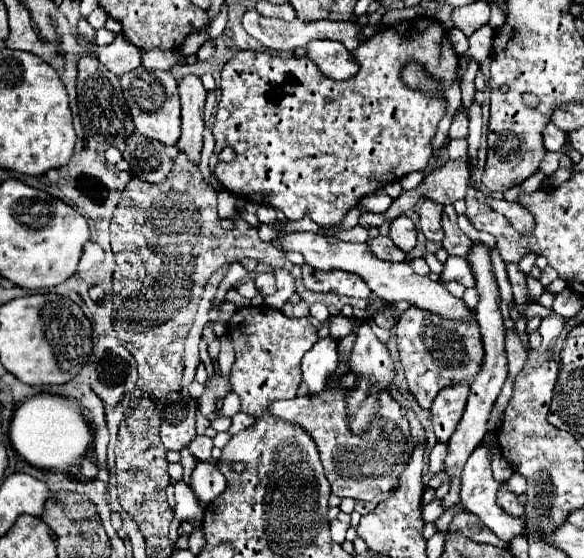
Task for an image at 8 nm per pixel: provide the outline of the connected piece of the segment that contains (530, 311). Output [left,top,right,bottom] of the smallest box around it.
[516,304,554,318]

